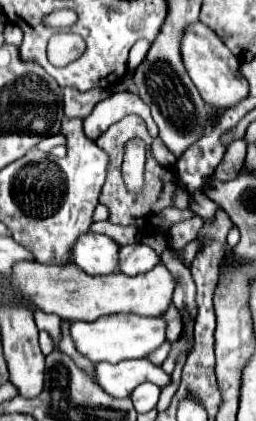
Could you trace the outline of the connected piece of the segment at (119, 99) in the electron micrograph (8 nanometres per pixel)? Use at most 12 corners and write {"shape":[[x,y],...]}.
{"shape":[[129,91],[113,93],[83,119],[85,135],[95,141],[129,113],[157,125],[149,107]]}

